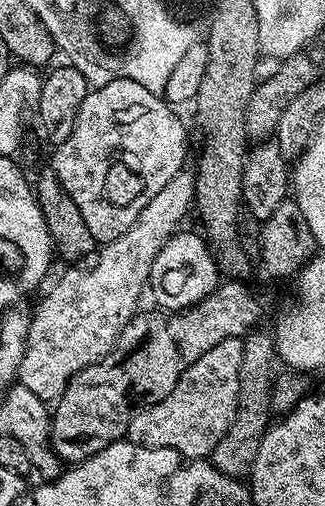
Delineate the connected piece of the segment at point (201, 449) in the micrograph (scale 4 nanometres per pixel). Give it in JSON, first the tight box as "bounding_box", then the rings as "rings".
{"bounding_box":[126,338,242,460],"rings":[[[242,338],[220,340],[216,348],[204,352],[180,376],[176,388],[162,402],[145,406],[134,415],[126,438],[134,446],[150,450],[175,450],[186,460],[206,460],[234,423],[240,392]]]}

